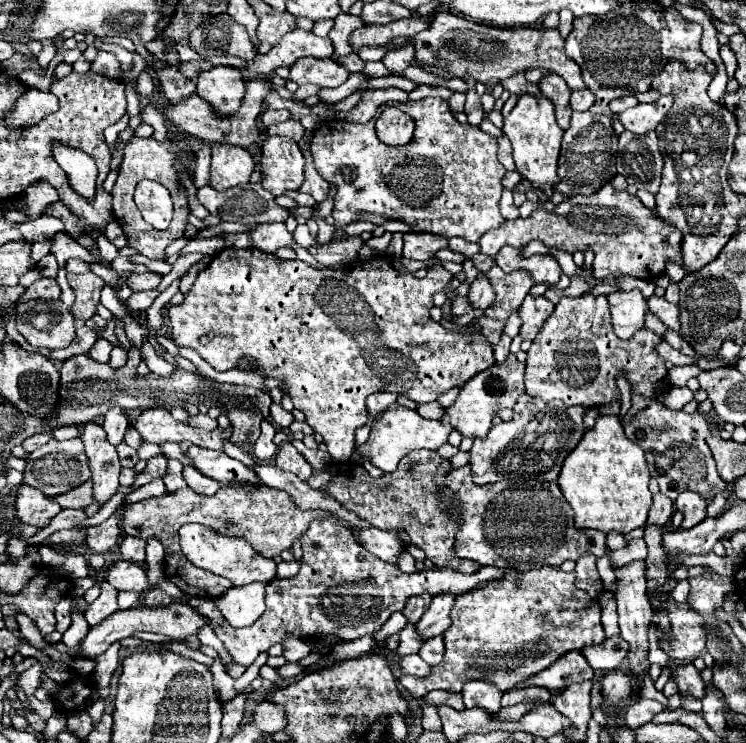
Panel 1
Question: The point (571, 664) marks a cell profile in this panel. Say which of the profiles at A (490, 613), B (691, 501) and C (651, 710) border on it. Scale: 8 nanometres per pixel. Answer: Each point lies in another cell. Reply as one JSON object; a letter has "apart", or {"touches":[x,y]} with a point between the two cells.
{"A":{"touches":[549,666]},"B":"apart","C":"apart"}

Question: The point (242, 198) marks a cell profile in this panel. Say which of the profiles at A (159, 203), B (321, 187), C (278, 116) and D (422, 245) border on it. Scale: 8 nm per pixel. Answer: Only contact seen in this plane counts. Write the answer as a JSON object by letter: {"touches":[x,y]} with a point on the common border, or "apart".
{"A":"apart","B":"apart","C":"apart","D":"apart"}

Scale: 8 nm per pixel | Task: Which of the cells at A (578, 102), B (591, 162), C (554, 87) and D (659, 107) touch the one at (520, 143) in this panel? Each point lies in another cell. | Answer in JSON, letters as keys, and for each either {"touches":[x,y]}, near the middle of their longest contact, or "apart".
{"A":"apart","B":{"touches":[557,162]},"C":{"touches":[554,111]},"D":"apart"}

